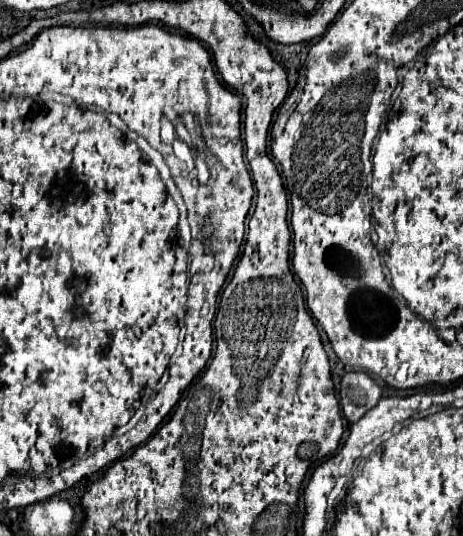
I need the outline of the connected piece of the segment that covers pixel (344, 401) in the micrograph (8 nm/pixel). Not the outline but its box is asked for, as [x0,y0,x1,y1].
[340,372,382,422]

